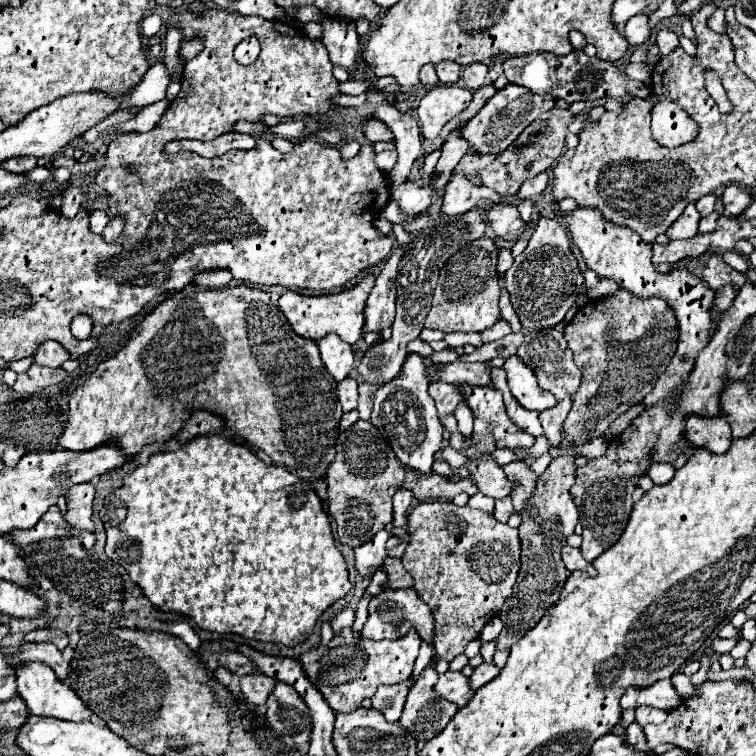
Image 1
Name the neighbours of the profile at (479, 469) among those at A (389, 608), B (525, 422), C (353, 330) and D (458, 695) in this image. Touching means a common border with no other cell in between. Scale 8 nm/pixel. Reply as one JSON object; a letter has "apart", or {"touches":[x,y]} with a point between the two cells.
{"A":"apart","B":"apart","C":"apart","D":"apart"}

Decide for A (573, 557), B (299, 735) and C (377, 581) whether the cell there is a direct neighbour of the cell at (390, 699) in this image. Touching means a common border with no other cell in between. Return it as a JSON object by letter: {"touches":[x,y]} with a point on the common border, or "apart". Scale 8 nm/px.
{"A":"apart","B":"apart","C":"apart"}

